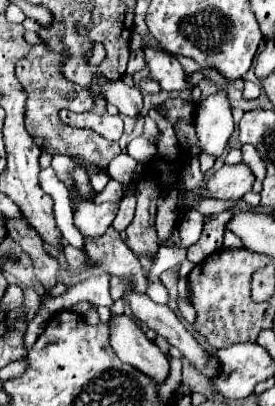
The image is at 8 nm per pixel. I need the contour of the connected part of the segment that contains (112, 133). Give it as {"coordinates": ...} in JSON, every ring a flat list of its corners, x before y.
{"coordinates":[[96,100,94,110,82,112,82,114,76,114,70,110,60,110,60,120,68,126,90,128,108,140,120,140,122,126,124,126,120,116,106,114,106,102,104,100]]}

